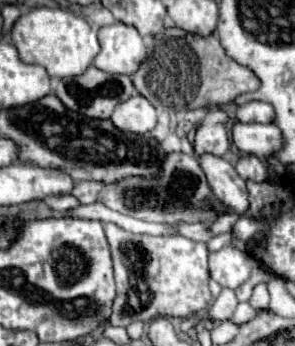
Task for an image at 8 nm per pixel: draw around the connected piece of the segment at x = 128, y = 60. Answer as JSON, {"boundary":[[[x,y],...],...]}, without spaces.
{"boundary":[[[113,23],[99,29],[101,51],[93,65],[107,73],[133,75],[145,59],[145,45],[135,27],[125,23]]]}

